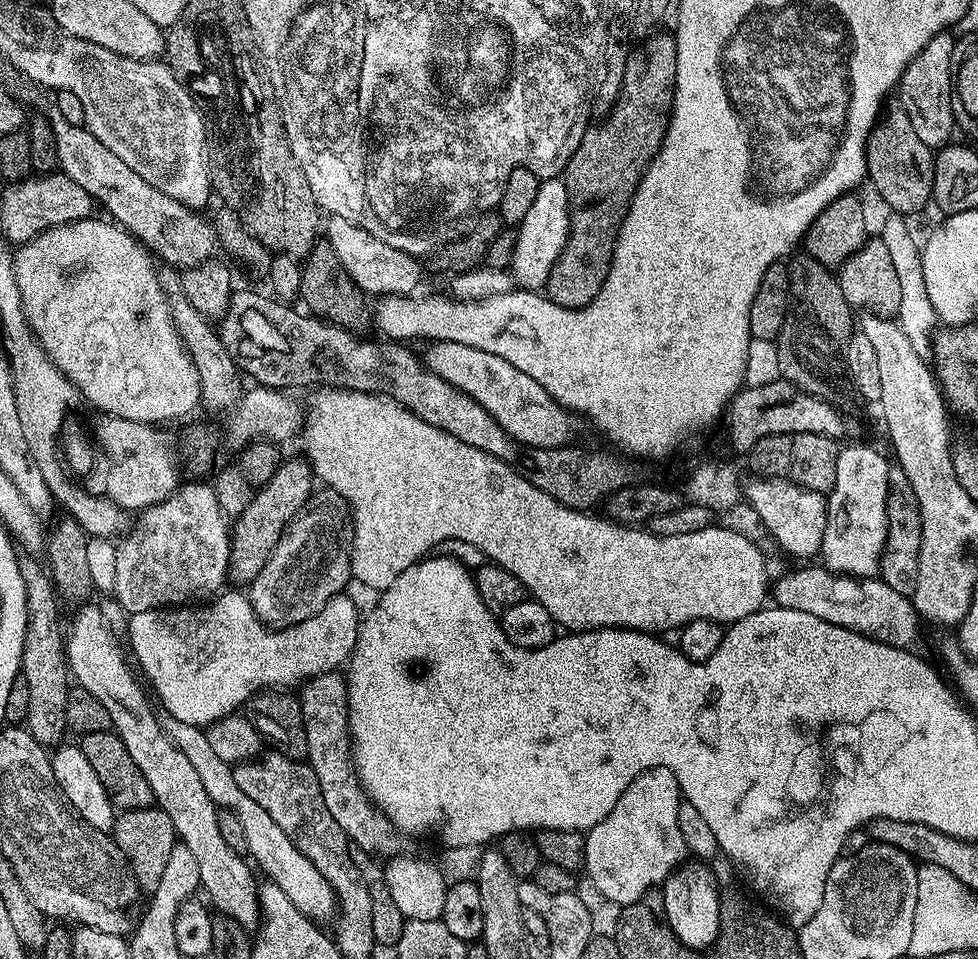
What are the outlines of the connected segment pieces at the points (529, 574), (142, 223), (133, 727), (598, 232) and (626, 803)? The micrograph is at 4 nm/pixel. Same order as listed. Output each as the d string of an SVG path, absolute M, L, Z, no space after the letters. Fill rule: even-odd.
M321 387L320 392L312 400L312 405L306 408L306 419L302 425L302 435L304 434L304 452L303 455L306 457L307 463L310 465L313 477L317 481L320 480L329 488L332 492L337 492L339 499L343 501L350 513L350 555L352 557L352 580L355 583L365 584L368 588L376 588L375 590L383 590L389 588L390 585L394 582L394 578L398 578L398 574L402 574L402 570L406 570L412 564L415 564L427 557L429 553L433 550L431 548L436 548L439 546L443 540L461 540L464 544L473 544L480 552L485 552L487 559L493 564L499 564L501 568L504 568L510 574L514 574L520 579L525 586L525 589L530 590L531 595L538 601L542 606L546 606L546 610L552 616L553 620L556 621L557 625L566 627L568 630L599 630L601 628L631 628L634 632L651 632L653 634L668 634L671 628L675 630L680 630L684 628L685 625L688 625L694 622L696 619L710 620L713 623L719 626L731 626L734 622L738 622L742 618L746 618L750 614L759 612L761 608L765 607L766 601L770 596L770 576L768 580L768 560L764 557L764 552L759 548L757 541L748 536L744 536L742 533L737 532L734 527L726 526L726 528L719 528L719 526L713 526L708 529L695 531L690 534L674 534L673 536L656 536L652 533L651 530L644 530L644 532L639 532L636 528L623 528L620 524L611 524L608 520L599 520L598 517L592 516L596 514L589 514L584 510L577 510L574 508L568 508L564 504L561 504L559 500L555 500L552 497L552 493L544 491L539 484L533 482L527 475L515 472L511 467L513 466L509 461L500 460L494 454L489 452L483 452L478 450L474 446L470 446L466 442L462 442L458 438L454 438L448 432L442 431L441 428L435 428L430 426L430 422L422 422L422 418L418 418L414 413L408 408L404 408L397 400L393 400L391 395L388 394L377 394L375 392L351 392L349 388L325 388Z
M55 106L49 107L48 120L56 135L54 156L56 160L60 159L59 171L78 182L97 205L104 204L109 212L107 215L125 232L131 232L149 253L160 255L168 264L185 264L185 269L191 270L203 265L207 261L204 259L212 251L217 251L218 237L213 225L209 221L207 224L199 211L189 210L144 182L115 154L106 150L86 127L66 122Z
M88 604L77 610L76 617L72 620L72 634L66 638L66 655L71 675L79 687L90 690L90 694L94 694L98 702L106 706L112 719L112 728L130 750L130 758L138 762L138 768L150 782L155 803L168 815L170 822L176 827L179 839L188 845L197 859L200 888L208 891L207 899L211 907L218 908L221 917L232 920L239 927L245 930L255 929L261 923L262 913L258 880L252 877L253 869L249 861L243 855L240 857L241 853L231 848L226 838L222 838L222 830L218 830L218 809L215 802L210 794L206 794L194 766L190 766L190 761L186 759L186 754L182 754L182 750L178 750L178 746L174 746L164 735L161 717L156 717L151 706L140 697L145 685L140 685L136 681L137 673L127 672L123 662L116 657L116 652L108 641L104 623L106 620L99 607Z
M663 30L653 31L651 34L643 37L639 41L637 48L633 47L628 53L628 60L624 63L624 73L622 74L622 82L620 83L620 93L614 98L612 109L608 112L608 117L604 121L597 123L595 128L588 134L587 139L583 139L571 149L570 155L567 157L566 163L562 169L562 179L564 181L565 192L568 195L568 240L564 243L564 248L560 252L560 256L554 262L554 266L550 270L550 278L546 285L547 299L552 303L562 306L563 308L584 308L598 294L598 290L602 286L602 282L608 273L608 267L612 265L612 251L616 245L616 235L620 232L620 223L624 221L624 215L628 212L628 203L632 201L632 195L635 194L636 188L640 184L640 175L643 174L653 156L656 155L660 141L664 139L664 132L668 128L668 118L672 111L672 91L676 88L676 37L671 31L662 32Z
M649 768L648 771L643 772L638 778L634 778L634 782L630 782L630 786L626 786L624 793L618 798L618 802L612 804L610 814L606 814L606 818L602 818L602 822L598 822L593 828L588 829L584 836L584 867L583 871L588 872L588 876L592 879L592 884L605 896L608 900L613 900L614 903L620 904L619 906L627 906L634 904L638 900L643 900L649 895L648 891L652 887L663 885L664 881L670 876L673 871L673 865L668 863L672 860L672 851L676 847L681 847L682 837L680 834L680 827L678 826L678 810L682 803L682 797L680 795L680 787L678 786L678 778L668 768Z

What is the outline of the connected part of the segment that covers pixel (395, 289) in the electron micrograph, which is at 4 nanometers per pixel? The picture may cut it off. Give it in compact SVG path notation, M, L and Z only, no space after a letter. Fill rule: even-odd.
M332 216L329 221L329 224L328 221L326 224L326 243L334 250L334 254L338 254L338 262L342 262L346 274L350 274L350 278L360 287L361 292L376 292L375 294L385 296L410 296L417 291L415 288L420 284L421 264L417 257L403 252L401 248L395 248L375 231L346 218Z

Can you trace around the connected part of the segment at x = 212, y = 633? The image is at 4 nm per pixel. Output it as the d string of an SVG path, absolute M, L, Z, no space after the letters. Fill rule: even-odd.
M227 592L217 595L204 606L209 608L173 606L133 612L127 617L128 640L140 663L139 671L148 675L147 683L150 688L152 683L169 717L187 724L207 726L224 716L233 715L239 709L236 708L239 704L240 707L247 705L261 690L288 690L291 684L303 685L312 677L323 676L326 672L334 672L347 665L356 645L362 619L361 609L356 609L355 602L348 594L330 598L330 602L326 602L318 614L306 618L306 622L298 622L293 628L273 630L254 614L252 601L247 595Z

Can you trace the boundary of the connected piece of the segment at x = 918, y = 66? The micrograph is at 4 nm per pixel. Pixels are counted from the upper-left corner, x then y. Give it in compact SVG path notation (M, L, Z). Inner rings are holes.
M945 30L936 35L912 59L898 85L899 107L903 108L910 118L910 126L914 126L914 134L918 134L918 138L922 138L922 142L926 142L926 146L933 150L939 150L949 143L953 139L952 131L956 128L954 64L952 68L952 51L956 48L956 40L951 36L952 34L951 31Z

